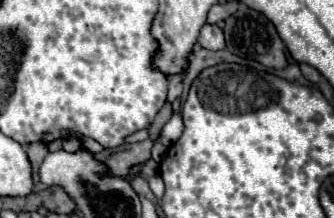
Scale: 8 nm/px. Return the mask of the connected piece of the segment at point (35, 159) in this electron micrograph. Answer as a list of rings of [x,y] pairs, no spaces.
[[[34,142],[34,144],[30,144],[30,146],[26,148],[26,154],[28,154],[28,160],[30,160],[30,164],[32,164],[32,172],[36,174],[38,168],[40,168],[40,164],[42,164],[42,160],[44,160],[44,156],[48,154],[48,148],[46,148],[46,144],[42,144],[42,142]]]

